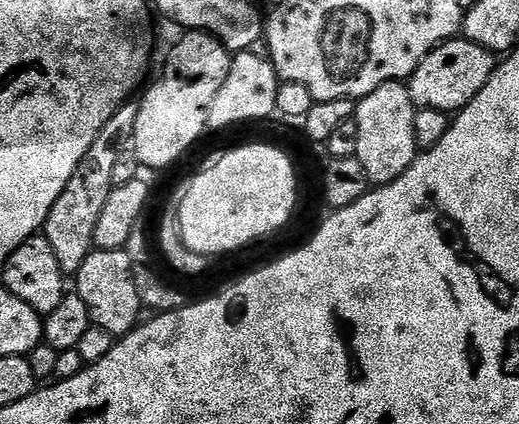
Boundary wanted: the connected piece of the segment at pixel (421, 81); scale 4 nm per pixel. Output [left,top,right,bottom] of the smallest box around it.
[408,37,495,113]

